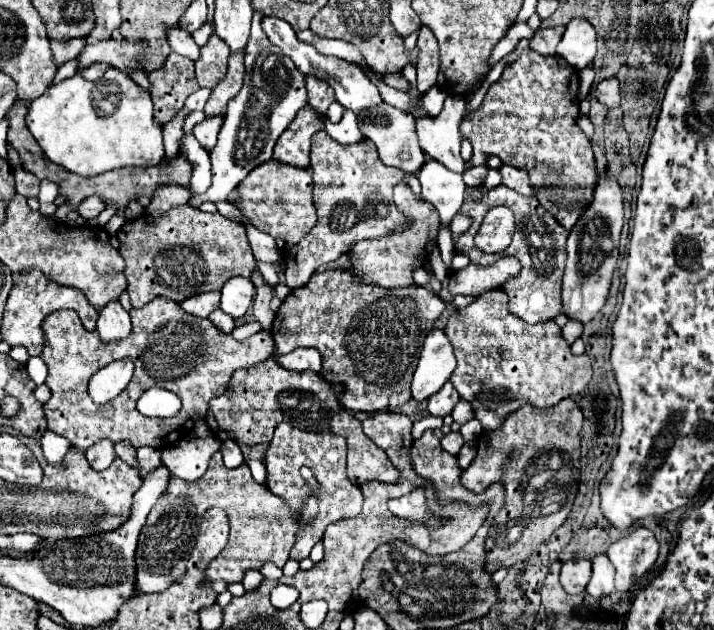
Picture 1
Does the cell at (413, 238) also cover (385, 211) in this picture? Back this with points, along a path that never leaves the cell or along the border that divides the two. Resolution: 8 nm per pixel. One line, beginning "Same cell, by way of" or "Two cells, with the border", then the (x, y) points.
Two cells, with the border (348, 253), (352, 245), (357, 242), (386, 238), (391, 234), (402, 233), (404, 229), (409, 229), (410, 218), (407, 218), (400, 211), (400, 208)

